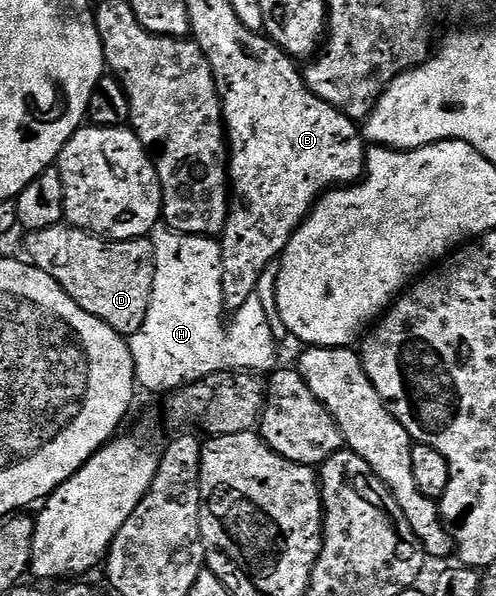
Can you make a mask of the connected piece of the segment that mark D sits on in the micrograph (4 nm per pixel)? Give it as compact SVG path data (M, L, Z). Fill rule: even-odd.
M69 224L35 230L25 237L29 261L48 272L84 312L104 320L117 334L140 332L144 316L148 316L154 283L154 243L149 237L116 242Z

